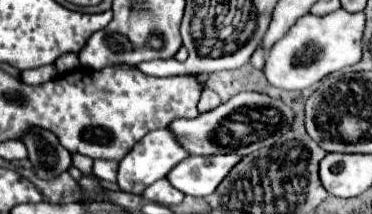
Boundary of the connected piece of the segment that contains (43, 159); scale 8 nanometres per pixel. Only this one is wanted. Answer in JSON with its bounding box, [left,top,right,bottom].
[21,127,71,179]

